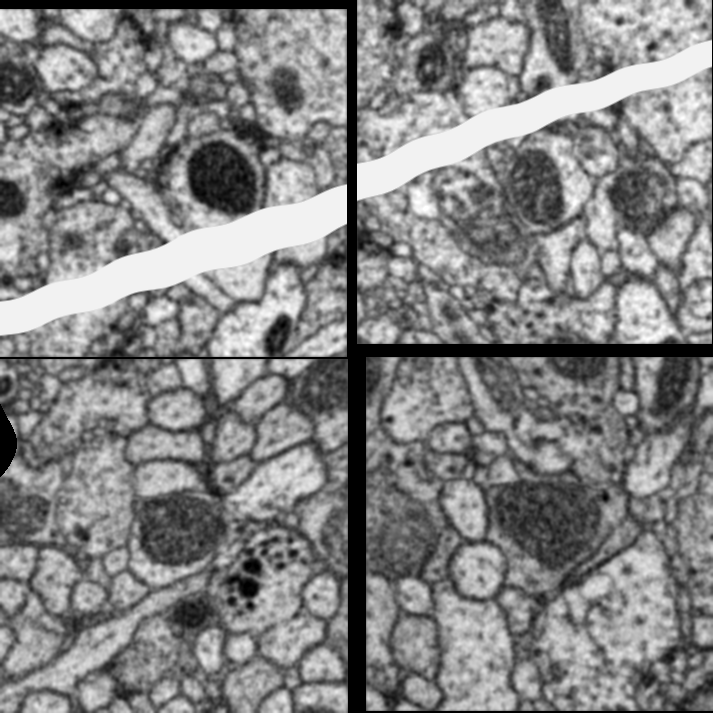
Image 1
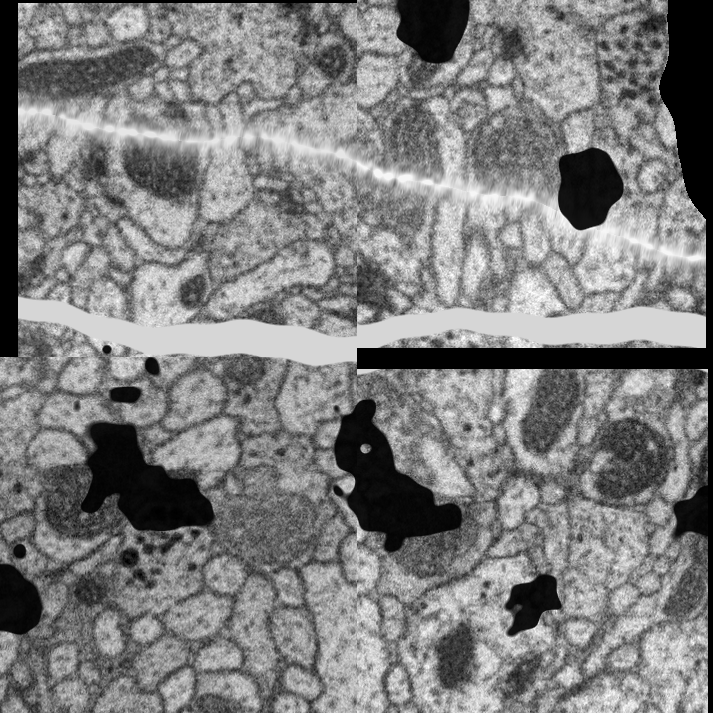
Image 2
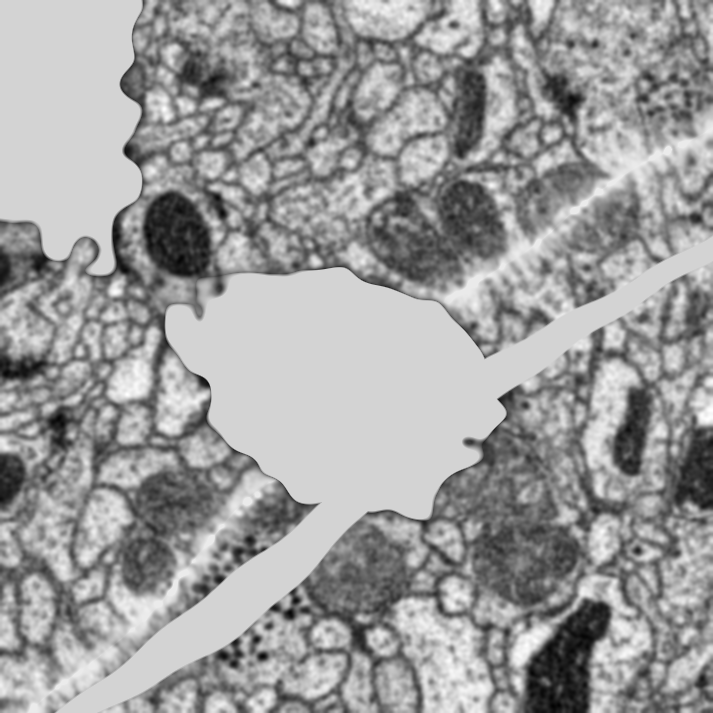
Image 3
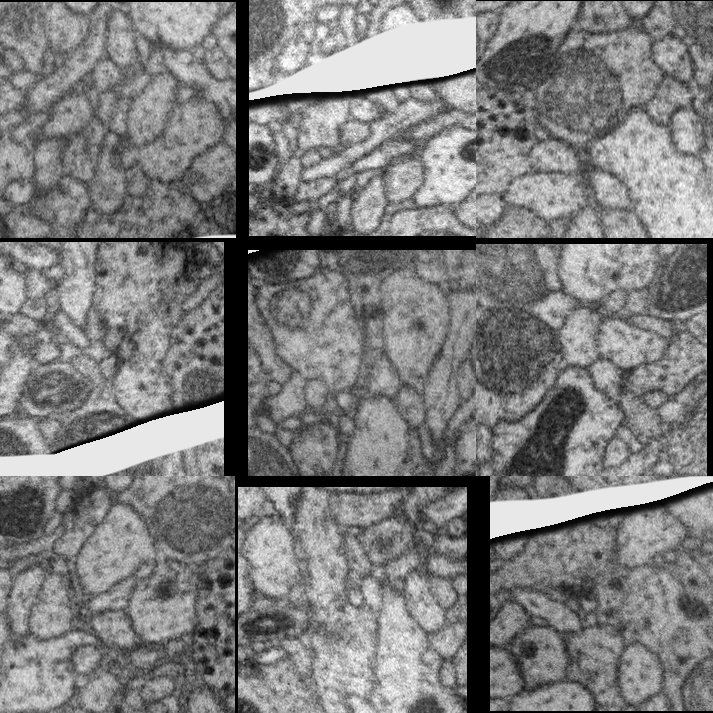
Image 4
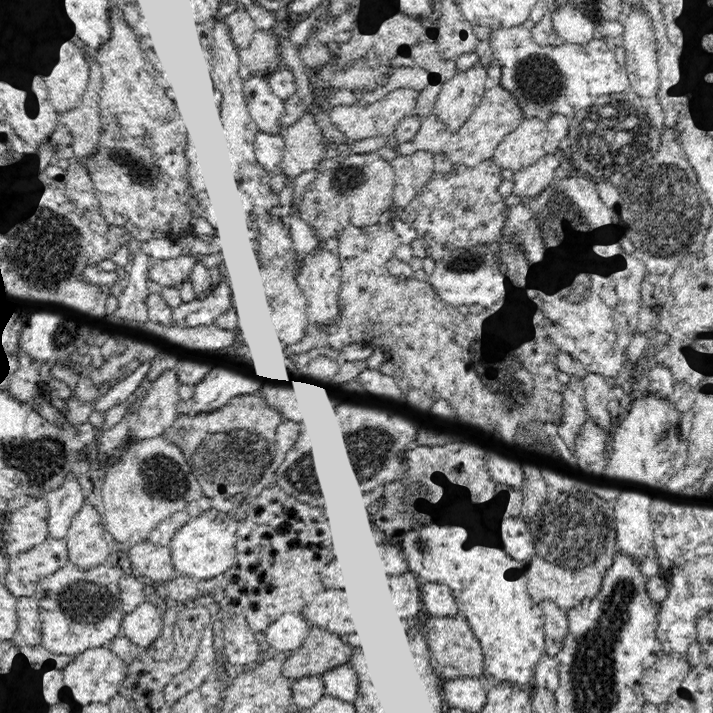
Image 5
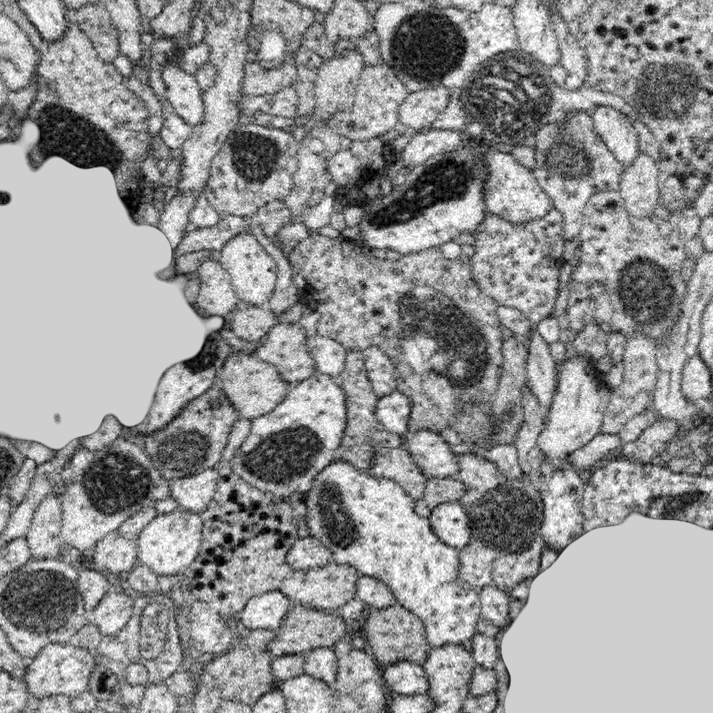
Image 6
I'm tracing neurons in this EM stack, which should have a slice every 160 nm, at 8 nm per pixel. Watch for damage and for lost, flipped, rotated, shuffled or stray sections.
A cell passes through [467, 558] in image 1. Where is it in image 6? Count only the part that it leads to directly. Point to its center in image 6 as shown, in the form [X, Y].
[451, 524]

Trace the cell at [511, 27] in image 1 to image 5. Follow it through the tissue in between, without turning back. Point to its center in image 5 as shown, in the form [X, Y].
[498, 115]

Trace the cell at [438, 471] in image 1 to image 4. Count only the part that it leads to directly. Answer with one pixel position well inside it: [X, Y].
[684, 614]

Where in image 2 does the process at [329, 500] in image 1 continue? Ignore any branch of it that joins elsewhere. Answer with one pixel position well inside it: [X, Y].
[273, 505]

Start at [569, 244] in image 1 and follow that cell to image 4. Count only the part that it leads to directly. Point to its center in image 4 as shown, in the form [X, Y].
[292, 402]

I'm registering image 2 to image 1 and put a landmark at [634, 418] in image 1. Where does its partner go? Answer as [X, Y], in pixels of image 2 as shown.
[509, 431]

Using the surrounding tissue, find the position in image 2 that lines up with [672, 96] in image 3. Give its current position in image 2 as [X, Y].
[629, 41]

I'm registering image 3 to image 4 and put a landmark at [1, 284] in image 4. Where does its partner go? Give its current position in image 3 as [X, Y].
[465, 31]

